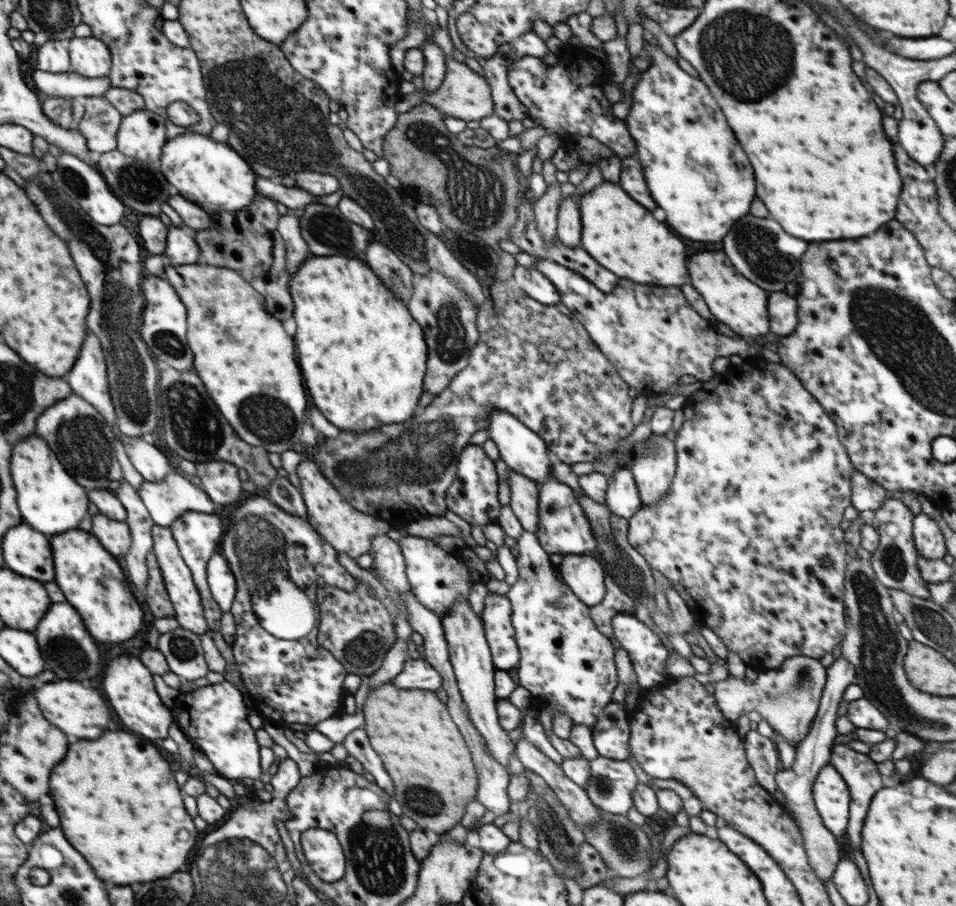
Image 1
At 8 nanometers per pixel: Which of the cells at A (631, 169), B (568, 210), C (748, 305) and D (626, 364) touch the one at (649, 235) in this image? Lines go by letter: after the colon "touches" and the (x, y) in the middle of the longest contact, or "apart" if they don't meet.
A: touches (633, 198)
B: touches (580, 222)
C: touches (687, 268)
D: touches (648, 284)

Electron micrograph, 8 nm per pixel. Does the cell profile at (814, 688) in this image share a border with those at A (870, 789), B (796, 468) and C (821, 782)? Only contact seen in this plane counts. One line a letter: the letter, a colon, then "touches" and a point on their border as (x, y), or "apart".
A: apart
B: touches (787, 659)
C: apart

